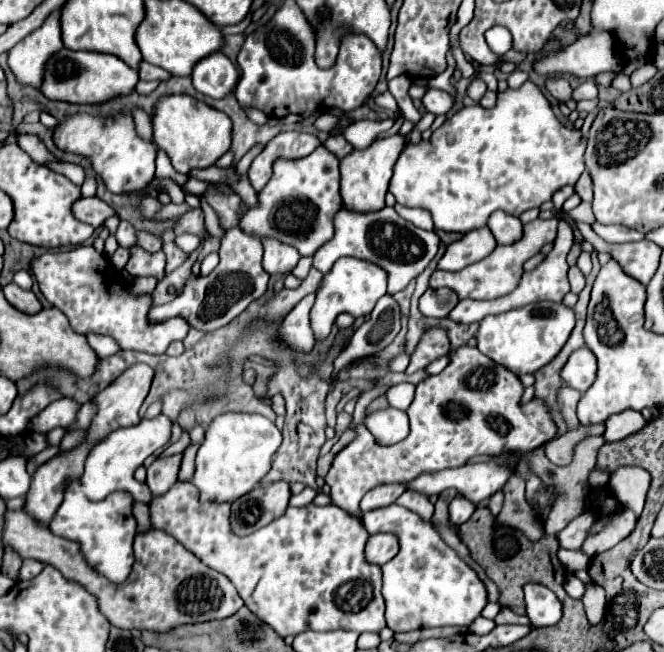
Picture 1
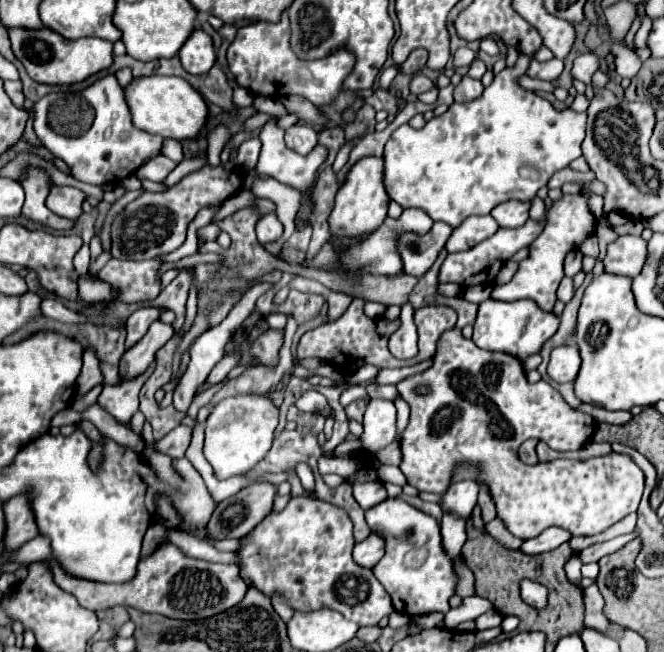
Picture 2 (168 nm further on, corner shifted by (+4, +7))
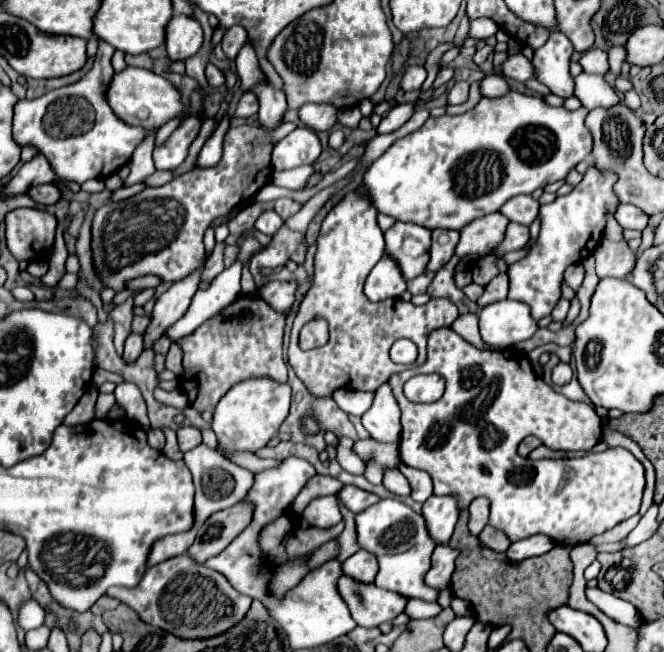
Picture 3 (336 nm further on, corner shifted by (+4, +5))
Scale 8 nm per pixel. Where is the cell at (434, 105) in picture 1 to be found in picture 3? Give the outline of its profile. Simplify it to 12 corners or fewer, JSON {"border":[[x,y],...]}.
{"border":[[406,66],[400,88],[420,90],[426,80],[424,66]]}

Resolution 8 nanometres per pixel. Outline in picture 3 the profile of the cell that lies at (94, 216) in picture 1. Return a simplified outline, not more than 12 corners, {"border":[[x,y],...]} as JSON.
{"border":[[38,184],[28,188],[38,204],[54,204],[60,190],[54,184]]}

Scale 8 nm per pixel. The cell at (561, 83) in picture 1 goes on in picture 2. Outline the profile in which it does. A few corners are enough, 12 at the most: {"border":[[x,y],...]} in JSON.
{"border":[[558,58],[550,62],[532,60],[528,76],[556,80],[564,64]]}

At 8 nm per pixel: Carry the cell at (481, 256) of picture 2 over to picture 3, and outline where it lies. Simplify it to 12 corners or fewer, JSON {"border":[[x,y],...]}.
{"border":[[510,222],[498,256],[520,250],[530,240],[528,228]]}

